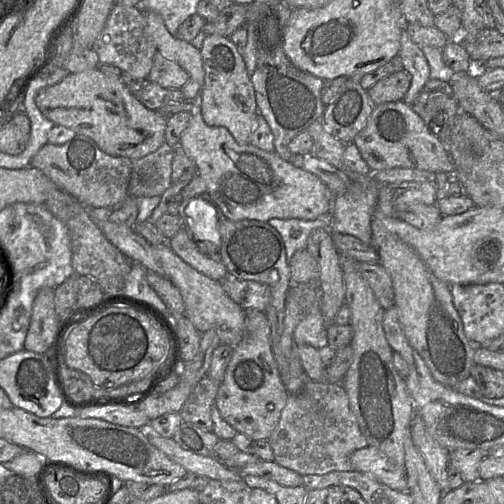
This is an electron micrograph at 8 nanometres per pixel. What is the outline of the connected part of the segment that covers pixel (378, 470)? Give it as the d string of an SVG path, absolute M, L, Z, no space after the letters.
M368 445L365 448L356 450L350 454L350 462L353 471L368 473L380 483L408 493L406 474L394 474L389 470L387 456L378 448Z

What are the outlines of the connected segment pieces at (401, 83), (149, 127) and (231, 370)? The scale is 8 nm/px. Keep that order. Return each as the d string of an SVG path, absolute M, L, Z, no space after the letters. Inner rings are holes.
M403 69L378 81L368 89L368 94L375 105L403 100L411 80L411 74Z
M98 68L70 73L60 82L41 89L36 105L55 125L73 130L92 139L106 154L137 160L155 152L165 140L167 119L148 109L116 76L108 76Z
M255 308L244 309L245 335L233 347L232 357L219 385L215 402L221 417L237 432L252 440L267 440L278 424L289 397L283 385L271 342L266 314Z

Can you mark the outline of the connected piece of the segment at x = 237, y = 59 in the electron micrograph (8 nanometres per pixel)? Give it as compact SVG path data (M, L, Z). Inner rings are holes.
M207 35L201 48L205 72L202 86L201 115L208 126L225 127L240 145L250 144L258 118L253 84L241 51L230 37Z

